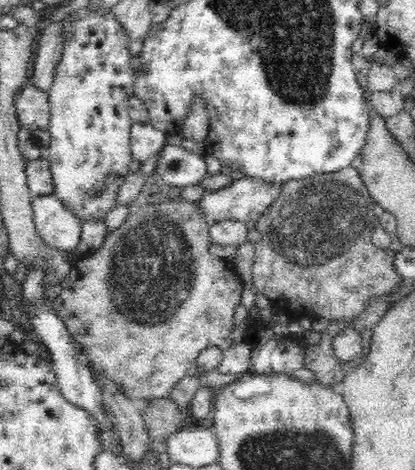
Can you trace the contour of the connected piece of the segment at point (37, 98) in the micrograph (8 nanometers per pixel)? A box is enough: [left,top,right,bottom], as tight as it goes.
[16,85,50,129]

